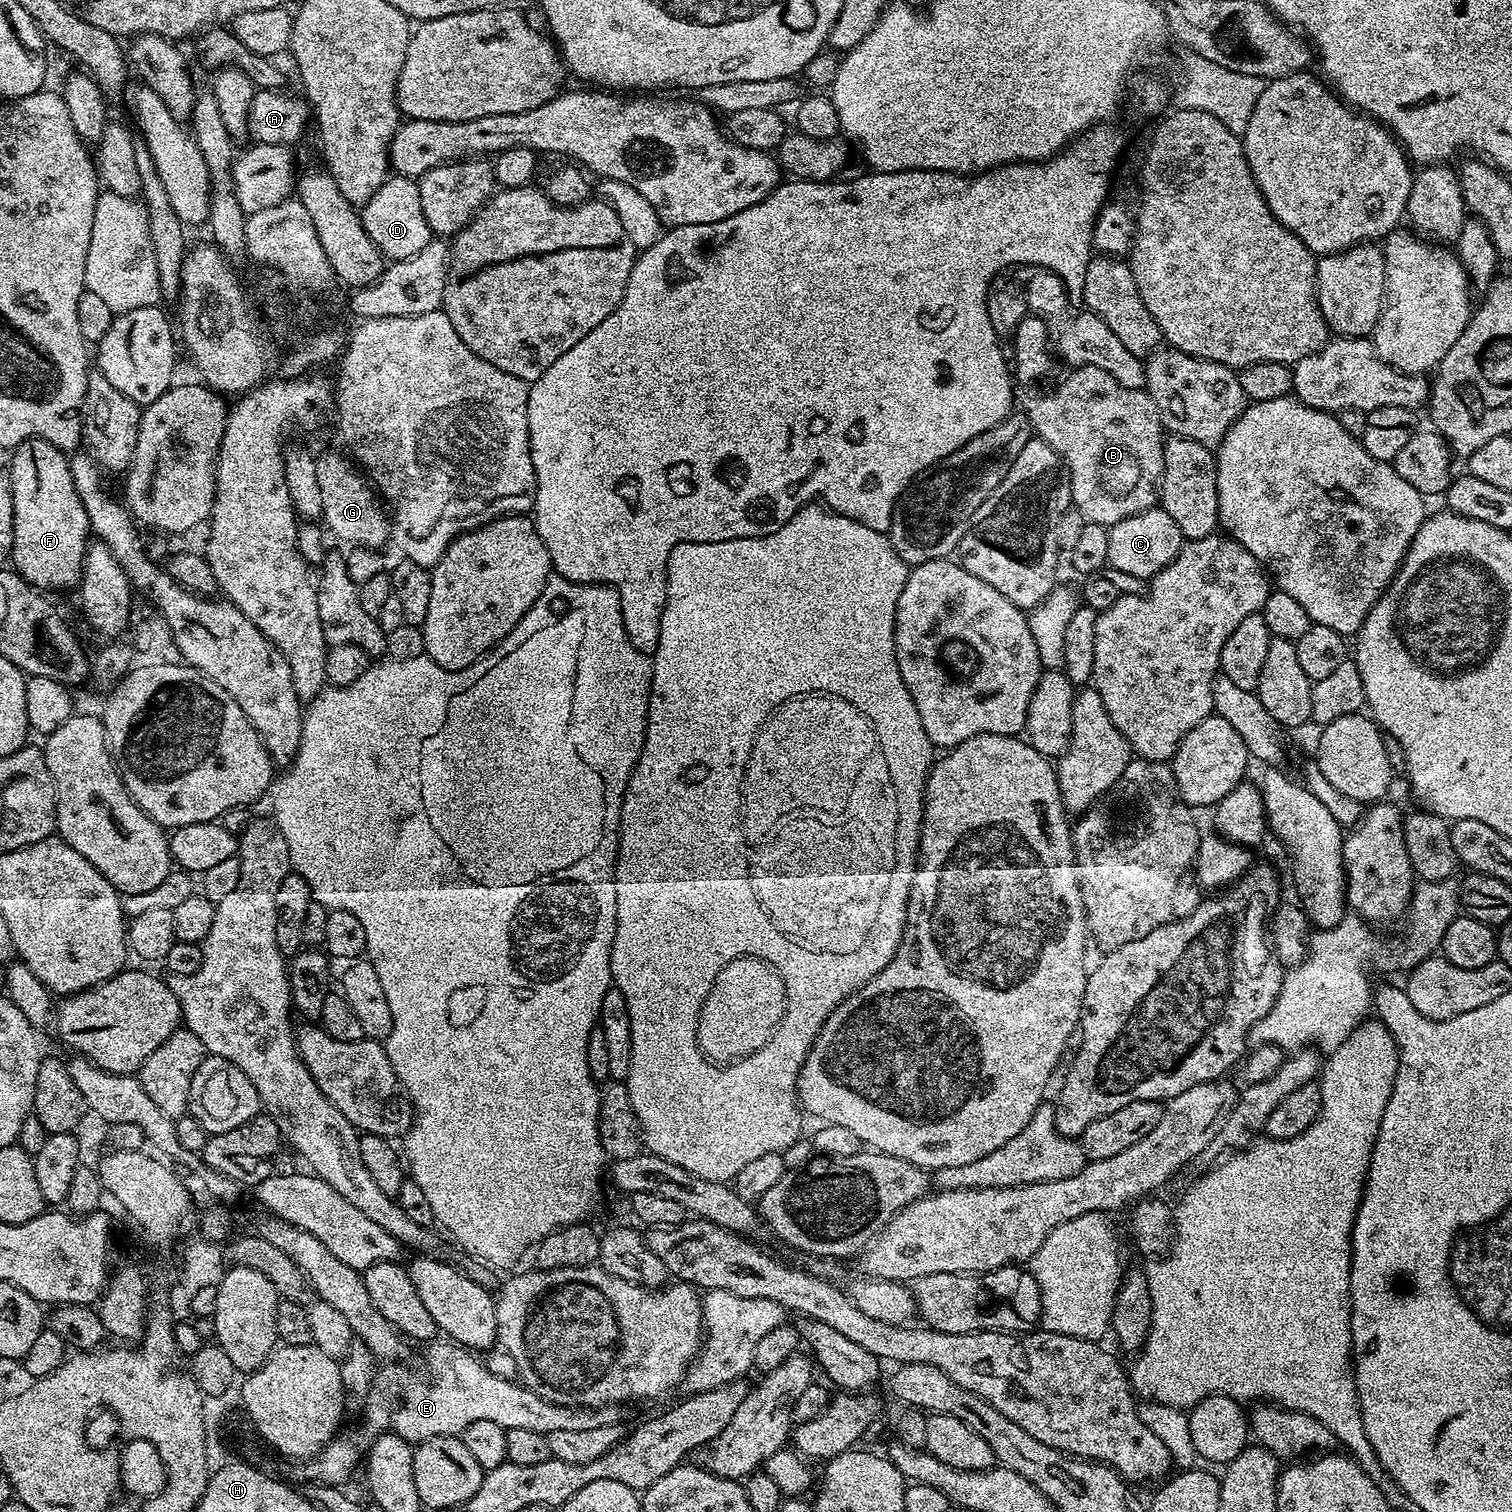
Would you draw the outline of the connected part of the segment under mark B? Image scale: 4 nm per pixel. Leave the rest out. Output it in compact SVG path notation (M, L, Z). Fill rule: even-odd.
M1084 366L1071 369L1069 376L1053 390L1049 396L1040 396L1032 405L1026 409L1029 424L1032 425L1033 433L1039 439L1045 440L1046 443L1055 450L1056 453L1064 460L1064 467L1068 470L1068 476L1071 478L1071 494L1073 507L1077 508L1083 514L1084 519L1091 524L1102 524L1104 527L1111 527L1117 524L1122 518L1132 517L1136 513L1140 513L1144 509L1151 508L1157 501L1157 492L1159 489L1161 474L1164 472L1164 444L1166 436L1164 427L1161 422L1158 408L1154 404L1154 400L1150 398L1145 389L1130 388L1122 386L1112 374L1106 373L1096 366Z

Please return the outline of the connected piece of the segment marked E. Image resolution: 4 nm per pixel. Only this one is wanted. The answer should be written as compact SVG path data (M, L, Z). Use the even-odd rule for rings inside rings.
M436 1342L431 1345L428 1357L424 1360L424 1368L428 1371L428 1380L403 1368L403 1363L392 1362L381 1367L377 1371L372 1389L367 1398L362 1401L364 1408L364 1425L360 1432L365 1436L365 1441L371 1442L384 1432L392 1432L395 1436L401 1436L403 1440L415 1446L422 1440L438 1438L439 1436L460 1436L470 1422L498 1422L505 1430L538 1430L542 1433L554 1430L594 1430L594 1426L606 1426L607 1424L621 1423L621 1409L616 1406L602 1408L578 1408L567 1404L555 1404L538 1394L534 1394L529 1388L516 1380L507 1380L491 1373L483 1359L475 1360L469 1349L455 1342Z

